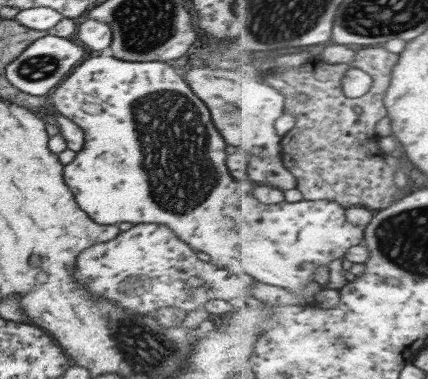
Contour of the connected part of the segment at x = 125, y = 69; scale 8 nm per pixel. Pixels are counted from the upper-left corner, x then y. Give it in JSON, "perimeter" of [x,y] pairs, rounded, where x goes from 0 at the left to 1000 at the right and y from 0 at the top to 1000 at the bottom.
{"perimeter":[[[264,148],[199,156],[189,172],[180,172],[161,198],[154,198],[121,235],[117,256],[129,298],[143,301],[175,325],[189,340],[196,372],[189,393],[178,398],[178,412],[145,441],[145,464],[152,488],[171,512],[180,544],[201,567],[208,567],[220,588],[269,596],[297,586],[390,599],[395,609],[404,609],[404,617],[421,636],[428,636],[465,673],[484,678],[488,694],[519,715],[530,715],[544,726],[591,726],[591,734],[603,739],[612,760],[621,752],[645,752],[678,768],[713,763],[722,747],[736,744],[736,720],[741,720],[736,710],[741,704],[759,704],[783,683],[806,681],[825,652],[850,641],[853,599],[815,588],[811,583],[811,549],[783,530],[708,528],[696,536],[673,536],[666,525],[652,538],[619,541],[605,525],[596,525],[591,504],[596,504],[600,488],[591,478],[540,478],[535,454],[526,446],[528,435],[521,430],[535,391],[516,367],[514,351],[498,340],[500,330],[493,330],[493,311],[484,288],[479,288],[479,274],[442,235],[444,230],[432,219],[432,211],[418,203],[409,193],[409,182],[390,172],[390,164],[283,161],[283,156],[264,156]]]}

